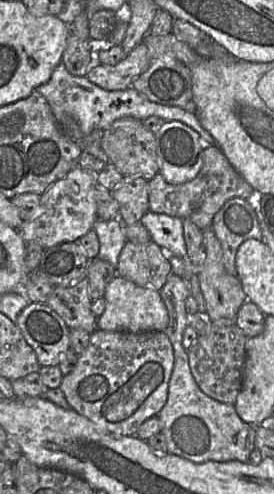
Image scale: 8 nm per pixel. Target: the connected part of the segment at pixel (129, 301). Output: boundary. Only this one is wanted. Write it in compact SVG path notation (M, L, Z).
M116 276L107 286L104 299L106 307L97 319L97 328L104 331L158 332L164 331L169 324L166 306L155 290L140 287L132 281Z

